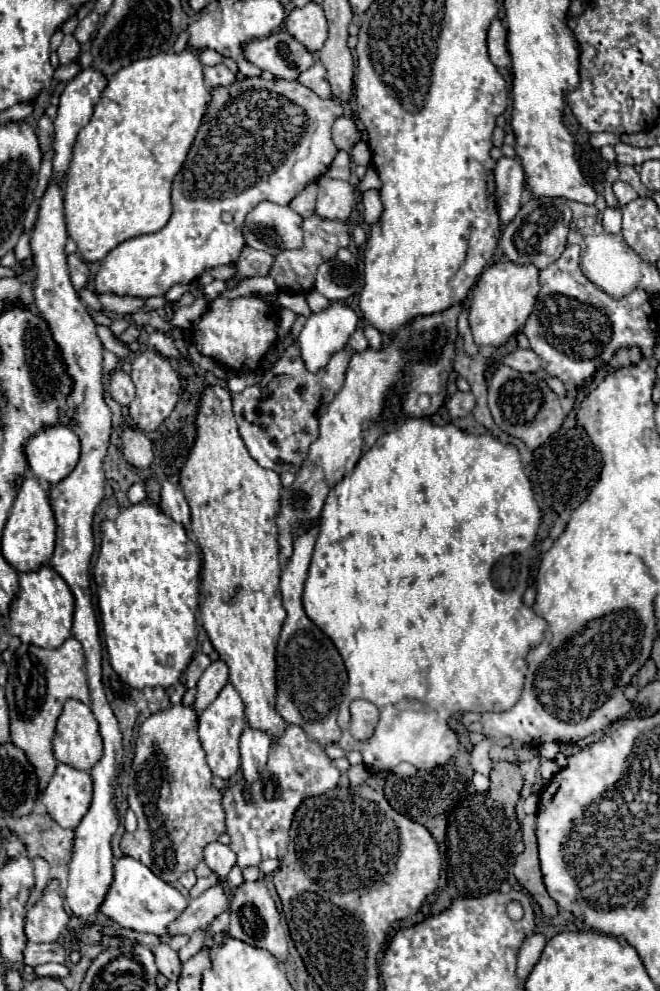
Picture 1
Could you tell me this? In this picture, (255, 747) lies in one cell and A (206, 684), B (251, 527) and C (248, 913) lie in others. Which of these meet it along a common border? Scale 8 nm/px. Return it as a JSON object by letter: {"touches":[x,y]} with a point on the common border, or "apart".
{"A":"apart","B":{"touches":[261,729]},"C":"apart"}

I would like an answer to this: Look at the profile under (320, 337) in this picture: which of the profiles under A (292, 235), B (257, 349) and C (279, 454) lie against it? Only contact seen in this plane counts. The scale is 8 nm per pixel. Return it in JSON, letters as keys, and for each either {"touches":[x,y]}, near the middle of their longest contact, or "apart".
{"A":"apart","B":"apart","C":{"touches":[304,360]}}

